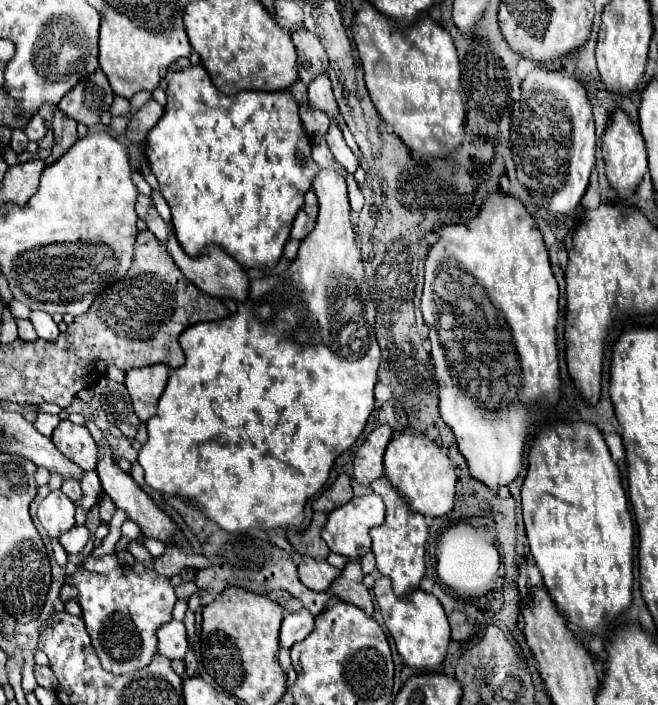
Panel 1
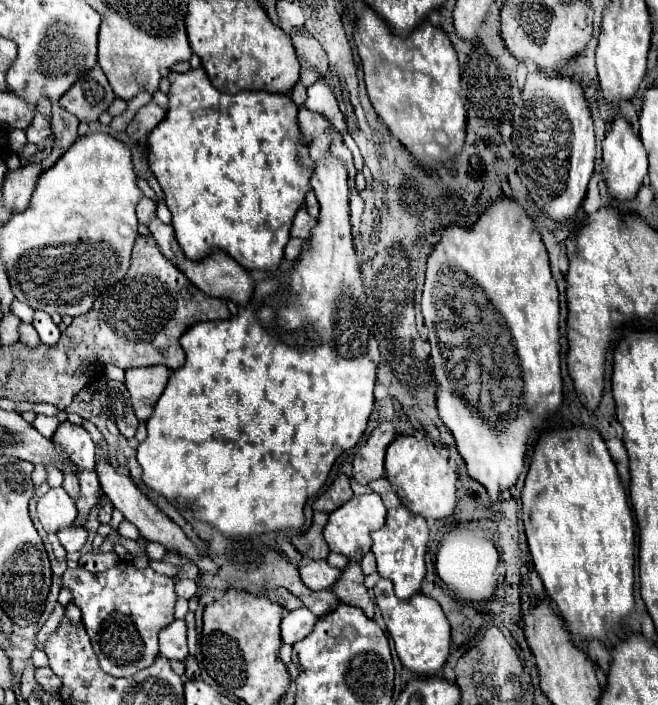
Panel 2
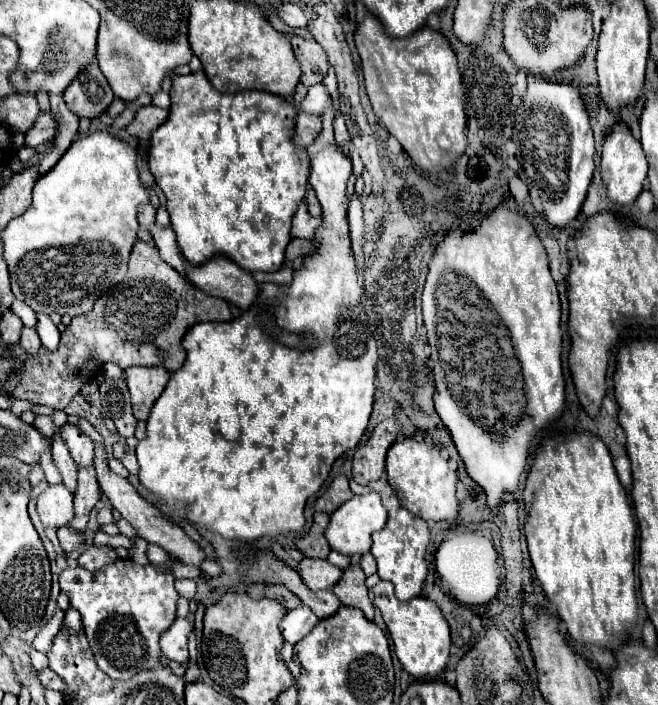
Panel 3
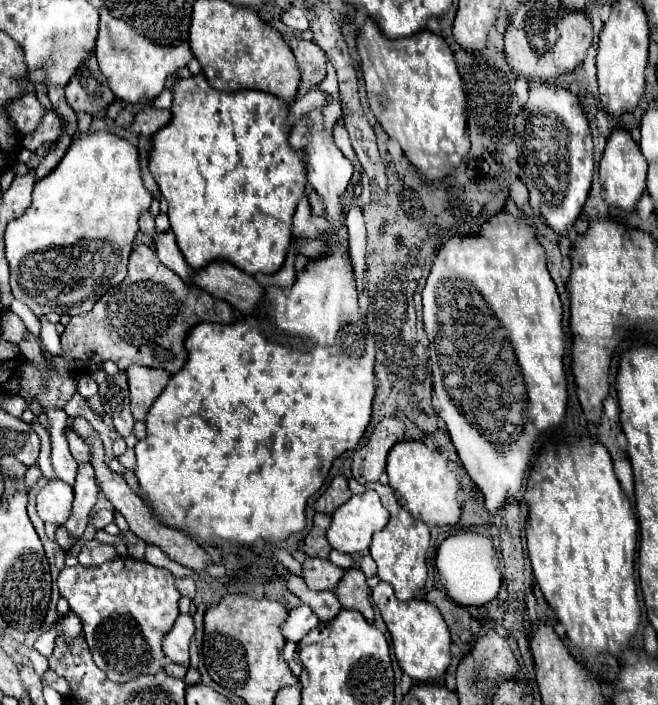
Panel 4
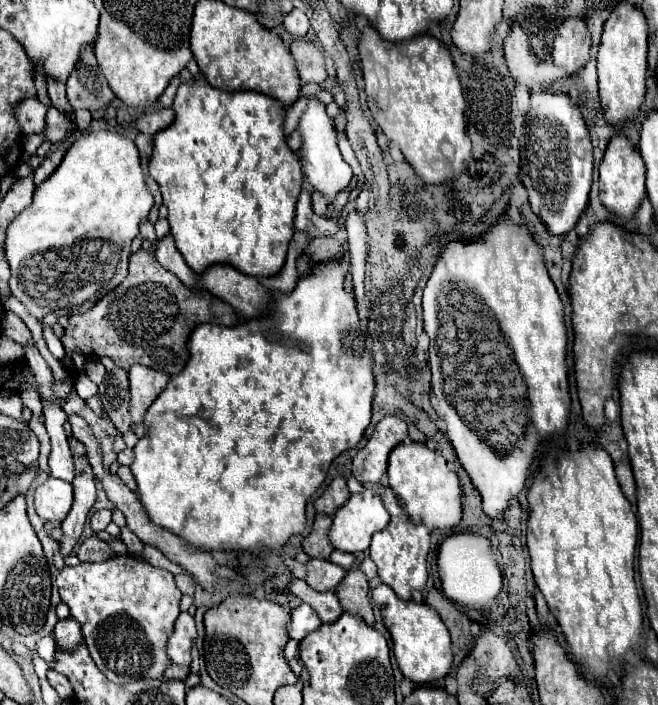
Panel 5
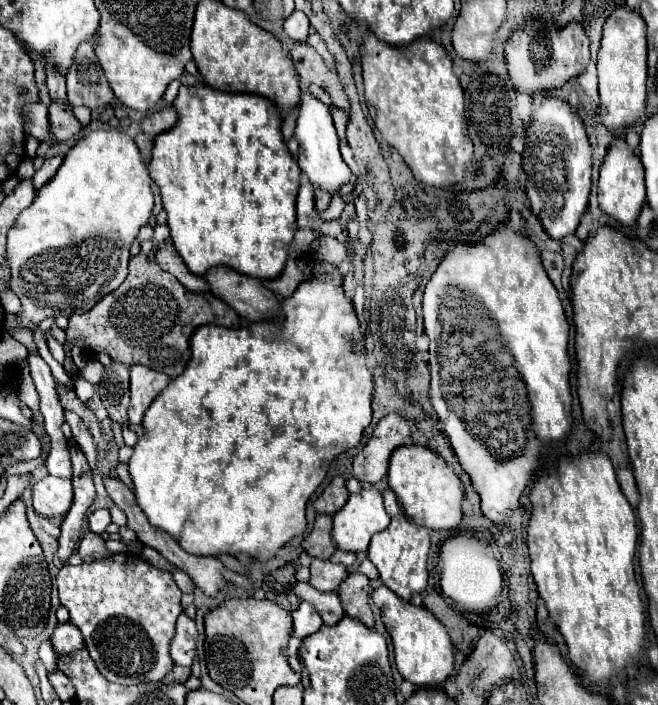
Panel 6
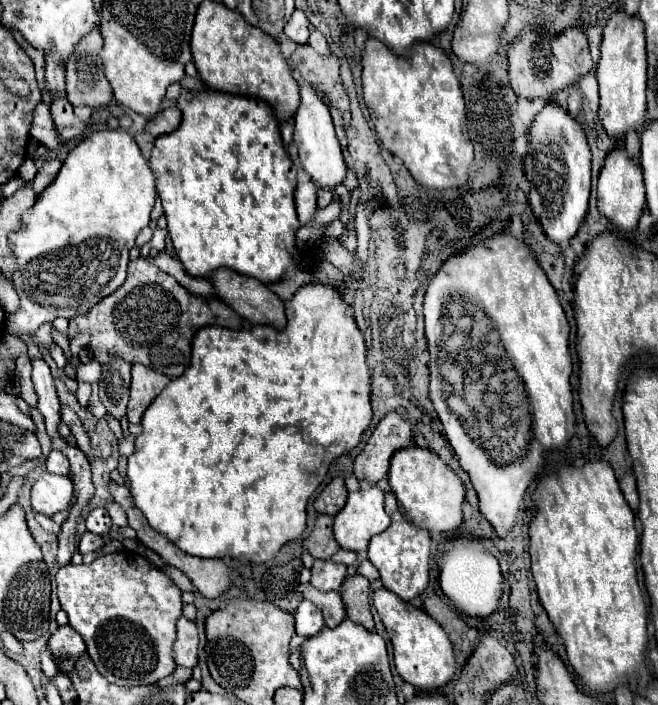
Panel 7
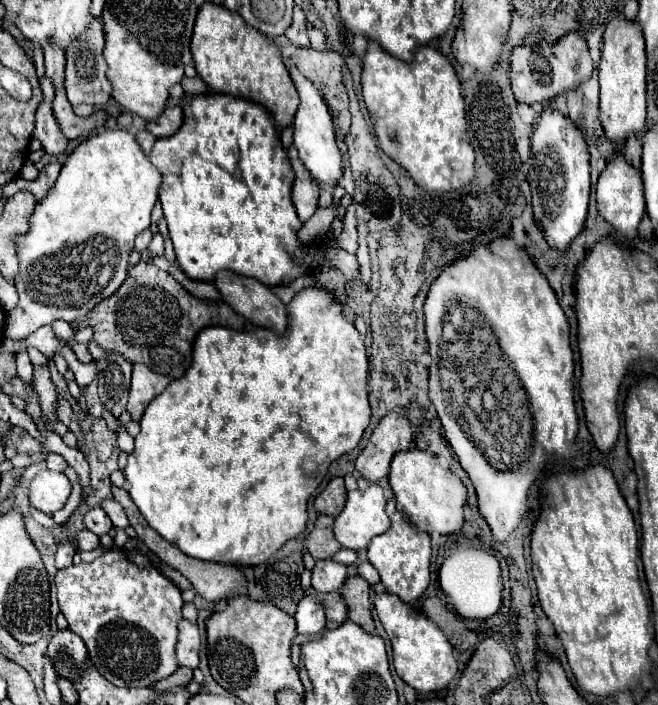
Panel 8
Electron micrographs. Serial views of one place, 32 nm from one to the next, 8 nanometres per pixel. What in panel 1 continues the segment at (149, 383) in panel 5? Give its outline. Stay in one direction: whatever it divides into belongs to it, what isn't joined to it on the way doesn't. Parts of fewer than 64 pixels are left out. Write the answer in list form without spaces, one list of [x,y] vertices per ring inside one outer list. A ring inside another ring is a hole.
[[[164,364],[132,368],[126,372],[126,390],[130,392],[134,412],[142,422],[148,422],[156,414],[158,398],[162,396],[168,380],[168,368]]]

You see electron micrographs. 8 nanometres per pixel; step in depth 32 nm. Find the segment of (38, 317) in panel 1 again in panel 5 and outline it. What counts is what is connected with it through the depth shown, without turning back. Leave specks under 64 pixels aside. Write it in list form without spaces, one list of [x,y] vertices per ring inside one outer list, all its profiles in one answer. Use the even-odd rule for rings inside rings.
[[[44,328],[44,340],[46,340],[46,344],[48,344],[48,350],[54,354],[54,358],[62,360],[62,358],[64,358],[64,346],[62,346],[62,342],[54,336],[52,328]]]

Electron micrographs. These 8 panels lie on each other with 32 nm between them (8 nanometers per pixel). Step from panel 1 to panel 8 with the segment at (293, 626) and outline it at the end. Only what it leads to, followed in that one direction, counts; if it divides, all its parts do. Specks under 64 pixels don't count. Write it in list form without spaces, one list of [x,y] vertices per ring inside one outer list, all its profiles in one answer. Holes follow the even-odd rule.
[[[304,596],[298,602],[296,626],[298,626],[298,634],[314,634],[322,630],[326,626],[324,604],[314,596]]]

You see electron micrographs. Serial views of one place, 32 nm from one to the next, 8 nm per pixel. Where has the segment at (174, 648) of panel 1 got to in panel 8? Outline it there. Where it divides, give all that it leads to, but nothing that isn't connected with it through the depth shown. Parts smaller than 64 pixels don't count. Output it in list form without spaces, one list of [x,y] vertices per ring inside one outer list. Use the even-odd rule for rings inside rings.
[[[182,620],[178,628],[178,646],[176,646],[176,658],[180,666],[198,668],[198,650],[200,650],[198,626],[190,624],[188,620]]]

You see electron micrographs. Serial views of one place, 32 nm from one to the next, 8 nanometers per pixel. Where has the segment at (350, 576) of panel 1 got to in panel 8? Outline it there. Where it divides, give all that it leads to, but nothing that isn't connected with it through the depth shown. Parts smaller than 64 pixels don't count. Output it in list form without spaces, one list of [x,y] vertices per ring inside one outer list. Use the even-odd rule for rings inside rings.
[[[352,576],[342,588],[342,598],[348,604],[348,618],[362,626],[368,634],[374,632],[374,620],[370,612],[370,586],[364,578]]]

